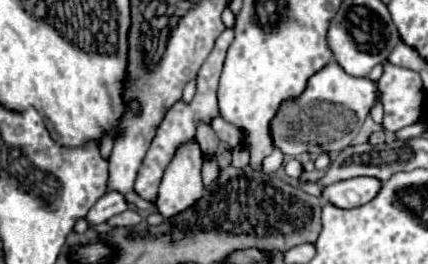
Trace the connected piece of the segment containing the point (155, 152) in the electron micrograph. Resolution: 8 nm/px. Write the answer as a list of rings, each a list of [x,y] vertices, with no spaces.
[[[225,30],[217,42],[215,42],[215,48],[213,52],[209,54],[209,58],[205,60],[205,64],[201,66],[199,74],[197,74],[197,92],[193,96],[193,102],[191,104],[183,104],[183,102],[177,102],[163,118],[163,122],[159,124],[157,128],[157,134],[155,134],[155,140],[139,168],[139,174],[137,174],[137,180],[135,180],[135,192],[143,198],[143,200],[155,200],[157,198],[157,186],[161,182],[161,176],[167,168],[167,164],[171,162],[177,146],[181,146],[183,142],[189,142],[195,138],[195,128],[197,128],[197,122],[209,122],[213,116],[219,114],[217,110],[217,84],[219,84],[219,76],[221,76],[221,70],[223,70],[223,62],[225,62],[225,52],[229,48],[229,44],[233,42],[233,30]]]

